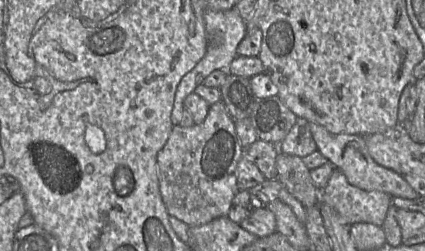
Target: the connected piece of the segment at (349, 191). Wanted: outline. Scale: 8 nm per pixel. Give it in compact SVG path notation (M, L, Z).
M334 169L320 196L345 224L370 223L380 227L392 206L392 199L384 192L365 191L351 185L338 169Z

